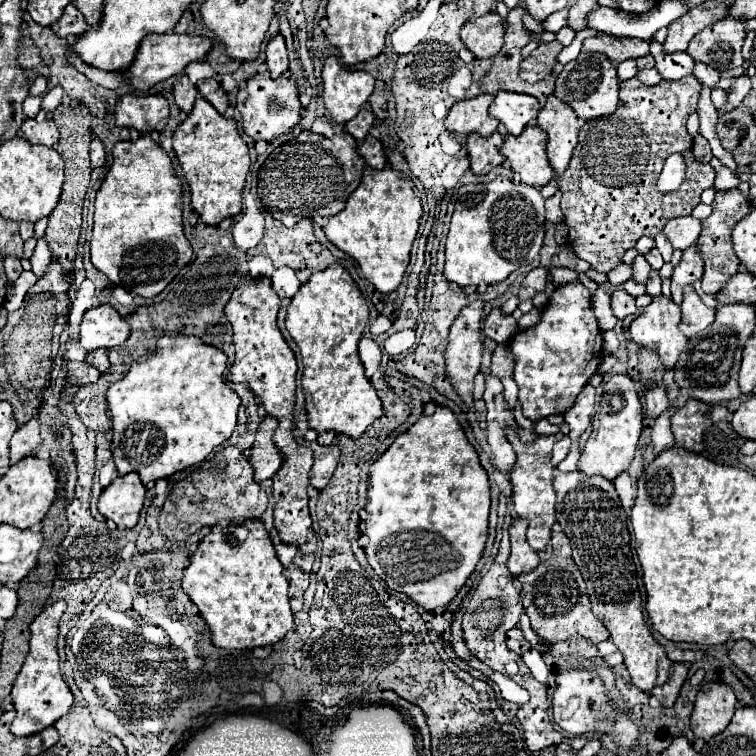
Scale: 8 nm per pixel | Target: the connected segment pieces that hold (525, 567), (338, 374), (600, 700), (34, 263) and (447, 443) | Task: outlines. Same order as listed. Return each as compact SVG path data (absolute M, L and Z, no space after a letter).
M515 520L509 526L509 534L511 534L511 556L509 556L509 564L507 566L509 566L509 572L513 576L531 572L541 562L539 556L537 556L537 552L527 544L525 532L527 532L527 522L525 520Z
M339 264L313 274L291 298L285 328L303 356L305 370L301 386L307 396L309 426L315 432L335 430L359 438L383 414L381 400L365 376L363 362L357 354L357 344L367 322L369 308L349 272Z
M577 668L563 670L557 676L557 688L553 692L553 720L571 736L581 736L585 732L599 730L599 732L607 732L609 736L613 736L615 744L625 746L625 748L635 746L637 736L639 736L639 730L633 724L633 720L629 720L627 712L607 702L603 682L595 674L589 674L587 670L577 670Z
M41 236L41 238L37 238L35 252L33 252L31 260L29 260L29 262L31 262L31 270L33 270L37 276L41 276L41 274L45 272L49 260L51 260L51 250L49 250L49 246L47 246L45 236Z
M437 406L433 416L421 416L371 464L365 504L367 520L360 518L367 524L367 560L391 590L407 594L429 612L445 608L473 574L483 554L487 542L489 504L491 488L475 448L469 444L455 414L445 406Z

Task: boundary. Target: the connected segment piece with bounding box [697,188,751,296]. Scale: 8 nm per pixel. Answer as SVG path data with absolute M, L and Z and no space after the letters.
M731 188L731 190L725 190L725 192L717 192L715 194L715 200L711 204L713 212L707 220L703 220L703 228L701 228L701 236L697 240L697 250L705 262L705 274L703 274L703 292L705 294L711 294L711 296L717 296L721 292L721 288L727 284L727 280L731 280L731 276L735 276L739 272L739 258L735 256L735 250L733 250L733 240L731 240L731 232L733 232L733 226L745 218L749 214L749 202L739 194L737 188Z

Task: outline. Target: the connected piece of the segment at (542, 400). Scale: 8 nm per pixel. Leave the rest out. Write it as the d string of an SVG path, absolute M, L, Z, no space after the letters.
M581 282L561 286L551 296L541 322L529 330L521 330L509 340L515 358L515 382L519 386L519 402L529 420L541 420L549 414L567 412L581 388L597 372L601 364L601 330L591 312L591 294Z

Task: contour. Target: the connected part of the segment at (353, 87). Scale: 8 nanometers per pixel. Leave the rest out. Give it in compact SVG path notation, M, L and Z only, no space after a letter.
M329 56L325 60L323 76L321 78L323 78L323 102L325 102L325 110L329 112L333 124L345 124L345 122L349 122L359 112L359 108L367 102L367 98L371 96L373 86L375 86L375 78L371 74L367 74L363 70L347 70L345 66L339 64L339 60L335 56Z

